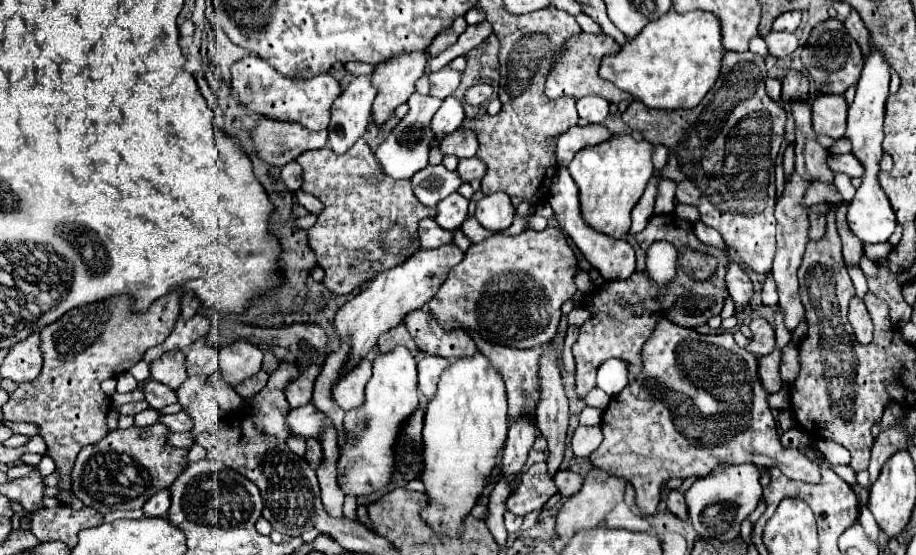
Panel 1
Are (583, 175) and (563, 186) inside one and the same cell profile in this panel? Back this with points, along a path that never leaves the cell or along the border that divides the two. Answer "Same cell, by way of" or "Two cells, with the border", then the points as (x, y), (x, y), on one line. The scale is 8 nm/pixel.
Two cells, with the border (567, 167), (569, 174), (571, 174), (579, 189), (581, 212), (587, 224), (613, 238), (624, 238)

